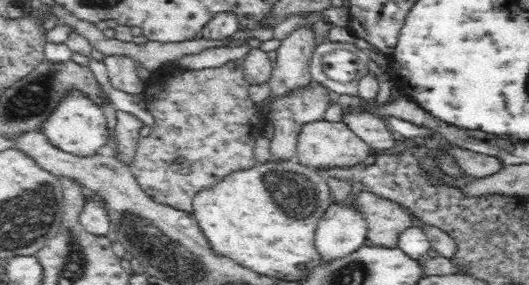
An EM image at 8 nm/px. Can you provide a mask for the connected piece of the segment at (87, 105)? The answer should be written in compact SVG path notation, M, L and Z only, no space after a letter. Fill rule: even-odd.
M78 92L59 103L56 111L43 123L43 132L60 149L83 158L95 156L110 143L110 129L102 108Z

